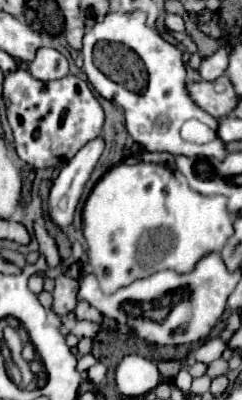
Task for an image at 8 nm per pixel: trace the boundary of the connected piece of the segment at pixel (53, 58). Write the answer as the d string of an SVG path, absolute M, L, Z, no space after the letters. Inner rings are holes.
M41 47L35 59L27 67L29 67L29 73L39 81L61 79L69 73L67 59L57 49L51 49L51 47Z

